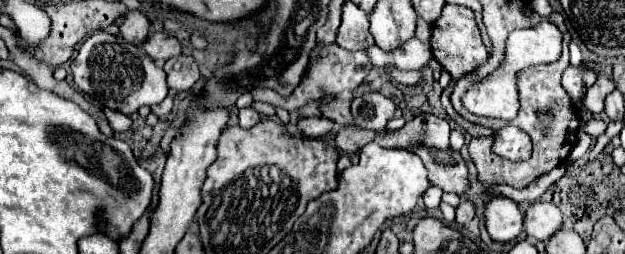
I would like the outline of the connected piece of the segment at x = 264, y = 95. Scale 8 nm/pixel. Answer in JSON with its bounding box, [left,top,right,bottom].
[252,45,372,111]

